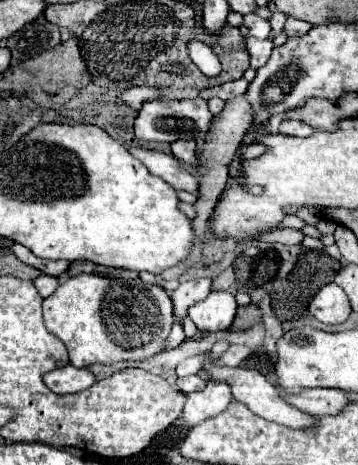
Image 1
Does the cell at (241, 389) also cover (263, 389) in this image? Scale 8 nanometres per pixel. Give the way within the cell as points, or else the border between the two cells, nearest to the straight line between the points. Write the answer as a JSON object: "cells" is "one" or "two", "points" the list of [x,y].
{"cells":"one","points":[[252,389]]}

